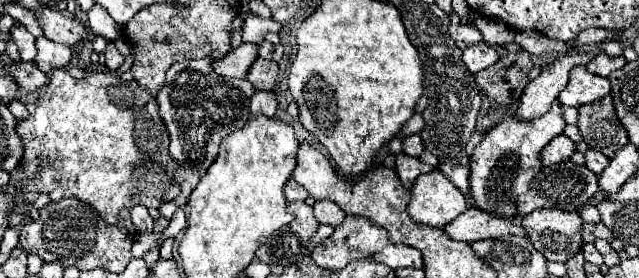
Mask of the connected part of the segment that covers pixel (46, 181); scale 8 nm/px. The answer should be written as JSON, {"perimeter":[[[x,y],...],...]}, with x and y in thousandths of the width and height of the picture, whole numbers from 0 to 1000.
{"perimeter":[[[92,248],[80,263],[77,306],[70,306],[61,356],[39,385],[45,421],[27,442],[27,478],[39,529],[33,601],[61,687],[74,687],[83,723],[108,701],[124,709],[146,737],[167,809],[180,809],[189,752],[211,737],[246,752],[252,730],[271,723],[280,701],[280,658],[274,651],[280,586],[264,565],[264,478],[249,421],[249,371],[214,291],[192,291],[177,255],[136,263],[130,284],[114,284],[105,248]]]}

